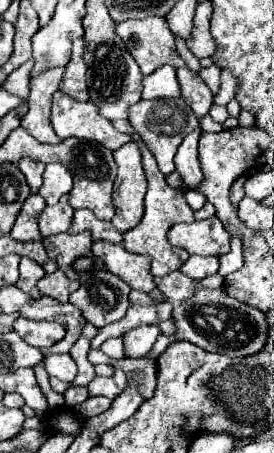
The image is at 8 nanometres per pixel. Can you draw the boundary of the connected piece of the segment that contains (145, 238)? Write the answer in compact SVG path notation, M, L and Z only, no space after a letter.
M117 120L113 122L113 126L119 130L119 132L125 132L133 138L133 142L137 142L139 150L141 150L141 156L143 156L143 166L145 166L145 176L147 176L147 194L145 194L145 216L143 220L131 228L129 232L123 234L123 246L133 252L133 254L147 254L151 256L151 272L153 276L165 276L173 270L179 270L179 266L183 264L177 250L169 244L167 240L167 232L171 226L175 226L177 222L193 222L193 210L189 208L189 204L185 202L183 198L183 192L171 188L167 182L165 182L165 176L159 172L157 168L157 162L153 158L153 154L149 152L149 148L145 146L145 142L141 140L141 136L133 130L133 126L129 124L129 120Z

